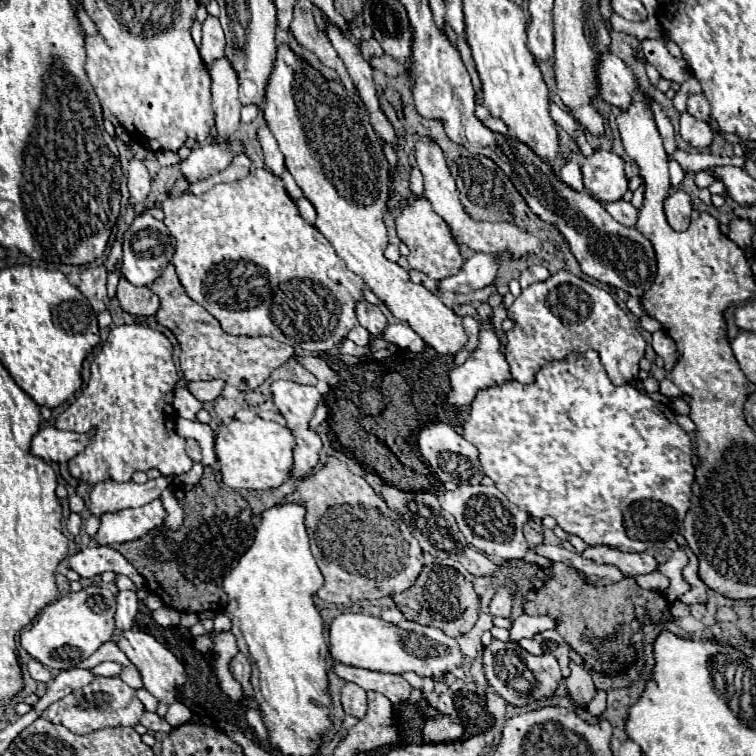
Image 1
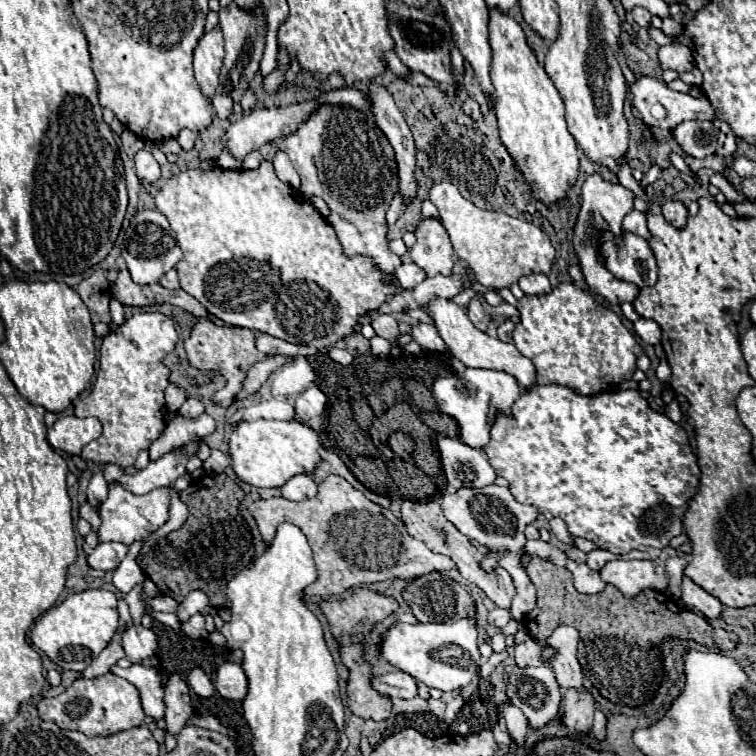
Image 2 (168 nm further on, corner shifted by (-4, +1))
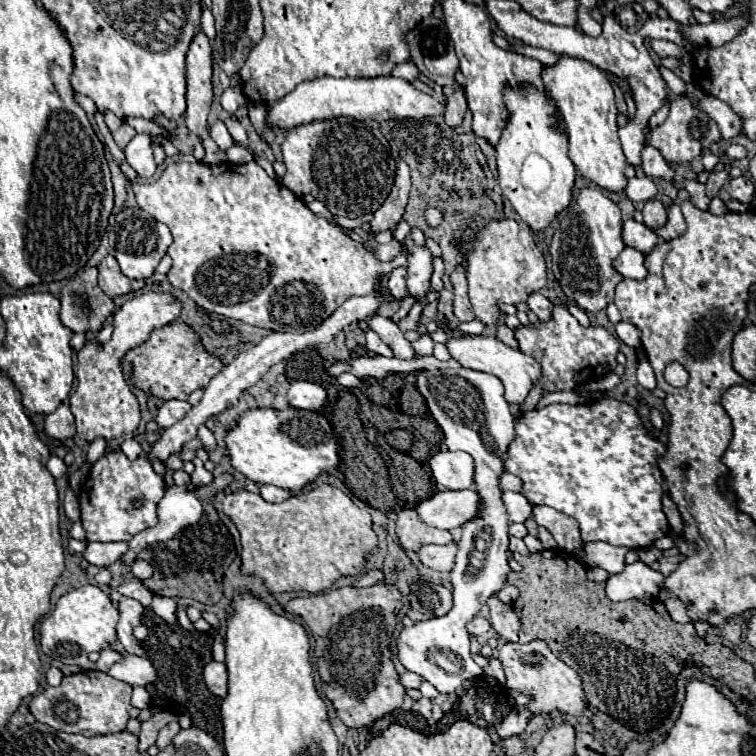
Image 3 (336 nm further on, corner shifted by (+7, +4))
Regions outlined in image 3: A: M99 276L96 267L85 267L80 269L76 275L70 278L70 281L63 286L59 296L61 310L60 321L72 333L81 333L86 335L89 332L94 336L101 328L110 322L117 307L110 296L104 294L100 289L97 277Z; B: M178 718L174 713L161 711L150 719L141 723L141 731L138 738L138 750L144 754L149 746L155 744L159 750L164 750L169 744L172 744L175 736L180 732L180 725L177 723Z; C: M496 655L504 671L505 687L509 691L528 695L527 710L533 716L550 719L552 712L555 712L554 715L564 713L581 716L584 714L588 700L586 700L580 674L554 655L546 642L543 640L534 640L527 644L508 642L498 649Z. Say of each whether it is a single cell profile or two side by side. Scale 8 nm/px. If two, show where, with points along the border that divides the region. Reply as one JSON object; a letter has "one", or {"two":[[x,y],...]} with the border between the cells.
{"A":"one","B":{"two":[[176,721],[168,723],[157,733],[155,743]]},"C":"one"}

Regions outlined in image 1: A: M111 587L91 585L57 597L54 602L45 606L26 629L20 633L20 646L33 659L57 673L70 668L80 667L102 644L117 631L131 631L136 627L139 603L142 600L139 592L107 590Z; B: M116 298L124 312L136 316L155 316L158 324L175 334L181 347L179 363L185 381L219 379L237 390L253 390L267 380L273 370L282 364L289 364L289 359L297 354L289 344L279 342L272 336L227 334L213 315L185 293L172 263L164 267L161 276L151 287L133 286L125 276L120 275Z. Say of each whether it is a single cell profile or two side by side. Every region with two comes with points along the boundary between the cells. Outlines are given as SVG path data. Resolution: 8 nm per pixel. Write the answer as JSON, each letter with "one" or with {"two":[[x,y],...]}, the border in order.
{"A":{"two":[[117,592],[115,595],[114,611],[115,628],[117,630]]},"B":{"two":[[150,287],[159,301],[156,316]]}}

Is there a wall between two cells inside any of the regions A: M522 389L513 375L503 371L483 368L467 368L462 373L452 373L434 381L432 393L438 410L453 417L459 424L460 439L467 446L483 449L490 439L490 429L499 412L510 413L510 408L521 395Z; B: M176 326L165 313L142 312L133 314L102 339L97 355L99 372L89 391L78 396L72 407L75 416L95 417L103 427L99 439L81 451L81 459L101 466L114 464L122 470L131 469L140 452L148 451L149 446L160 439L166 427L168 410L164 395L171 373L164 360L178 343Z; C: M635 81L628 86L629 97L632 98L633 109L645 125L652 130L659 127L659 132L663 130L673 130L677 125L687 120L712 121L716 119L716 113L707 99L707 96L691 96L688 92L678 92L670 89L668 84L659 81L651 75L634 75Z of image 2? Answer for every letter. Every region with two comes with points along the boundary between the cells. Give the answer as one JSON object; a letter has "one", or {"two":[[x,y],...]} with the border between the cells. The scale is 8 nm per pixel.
{"A":"one","B":"one","C":"one"}

